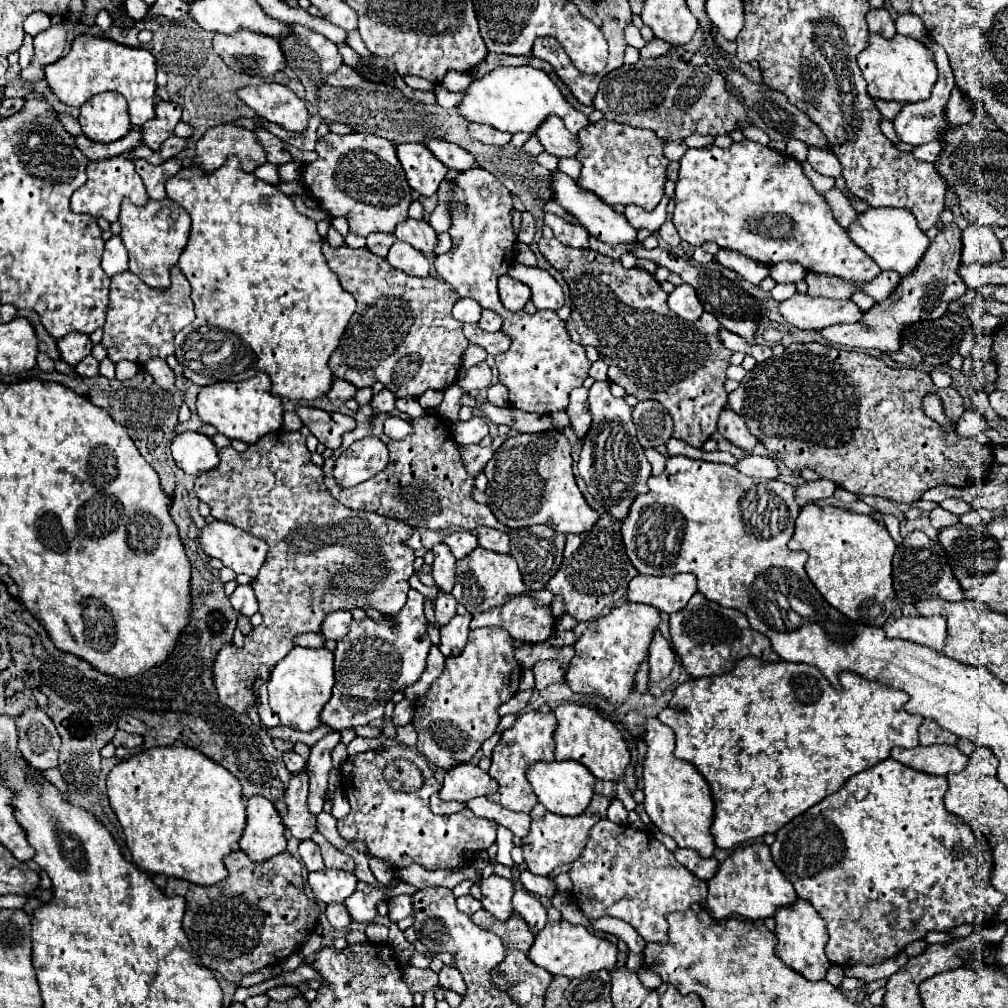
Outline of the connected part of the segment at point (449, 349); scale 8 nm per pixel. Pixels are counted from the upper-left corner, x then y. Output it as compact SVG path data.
M324 240L322 252L328 266L338 274L342 288L358 302L348 330L328 362L332 374L358 388L382 382L398 398L418 398L430 388L444 390L452 386L468 348L462 324L452 318L452 306L458 300L456 292L440 278L408 276L368 248L330 248Z

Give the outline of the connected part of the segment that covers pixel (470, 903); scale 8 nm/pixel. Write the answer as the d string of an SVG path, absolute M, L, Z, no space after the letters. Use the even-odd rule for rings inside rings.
M460 896L458 898L458 908L464 912L464 914L474 914L474 912L478 912L480 908L482 908L482 904L480 904L480 900L476 900L474 896Z

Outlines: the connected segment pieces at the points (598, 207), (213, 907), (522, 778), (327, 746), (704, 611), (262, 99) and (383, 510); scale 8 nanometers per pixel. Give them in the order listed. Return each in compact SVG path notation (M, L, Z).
M554 170L552 172L552 180L550 180L550 186L552 186L552 192L554 192L554 198L556 202L566 210L570 212L584 228L588 228L588 232L592 236L596 236L598 240L604 240L608 244L624 244L624 242L634 242L636 240L636 230L628 224L628 220L614 212L608 204L604 204L598 196L592 196L592 192L586 192L584 188L580 188L576 184L576 180L572 180L570 176L566 176L564 172L560 170Z
M234 850L230 856L224 858L224 864L230 872L224 882L204 888L192 882L184 882L180 878L168 878L164 892L168 896L186 898L184 932L200 962L210 970L218 970L224 980L240 982L244 976L250 976L264 966L272 966L276 962L280 964L290 954L298 952L304 940L314 932L314 924L318 922L320 910L318 904L304 894L302 866L290 852L282 852L262 864L256 864L242 850Z
M532 710L532 712L524 712L512 728L504 730L500 736L500 742L496 744L496 748L492 750L492 766L488 770L488 774L500 784L498 792L488 796L490 802L496 802L512 812L524 812L530 814L532 808L538 804L536 794L532 792L526 772L528 766L536 764L536 762L552 762L554 760L554 728L556 728L556 718L550 710Z
M332 732L316 742L310 750L308 758L308 776L310 776L310 794L308 794L308 808L312 814L320 814L326 792L328 792L328 772L332 768L330 752L340 742L340 734Z
M696 592L682 610L670 614L670 636L672 636L674 650L682 660L682 666L694 678L716 676L716 674L728 672L728 668L736 660L746 658L746 656L754 656L764 662L780 660L778 654L772 650L770 640L762 636L760 632L756 632L748 624L748 618L742 612L734 608L724 608L708 600L700 592Z
M262 82L260 86L240 88L238 96L258 116L276 122L290 132L302 132L308 126L306 104L288 86Z
M360 406L356 412L356 422L358 430L368 428L370 436L378 436L386 442L390 450L390 462L384 472L376 474L374 478L354 486L354 488L340 488L334 482L332 468L340 452L336 450L322 466L324 470L324 484L330 490L330 494L344 504L346 508L352 510L372 510L382 516L392 516L398 520L404 520L410 526L424 526L430 530L444 530L448 526L464 528L464 530L474 530L478 526L492 526L500 528L500 522L494 518L488 506L478 504L472 498L474 490L474 478L468 476L468 470L464 468L464 460L460 456L460 446L456 444L450 426L446 424L440 414L430 412L424 418L414 420L414 432L404 438L404 440L390 440L382 432L382 422L388 416L400 416L404 412L392 410L392 412L380 412L376 414L376 422L370 426L368 418L374 416L372 406Z

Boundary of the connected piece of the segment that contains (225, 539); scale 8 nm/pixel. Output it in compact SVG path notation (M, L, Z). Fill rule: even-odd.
M218 520L202 528L200 542L208 556L222 560L226 568L250 578L258 576L268 554L264 540L258 540L240 528Z

